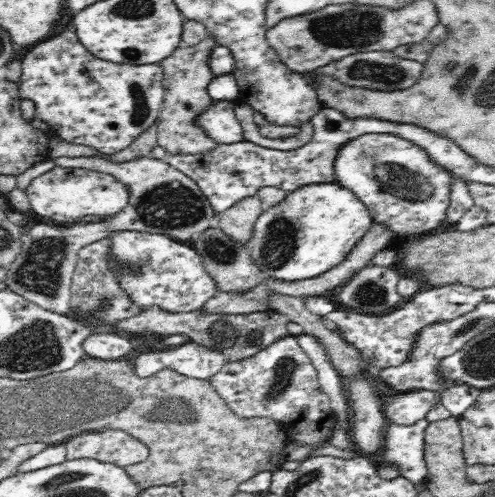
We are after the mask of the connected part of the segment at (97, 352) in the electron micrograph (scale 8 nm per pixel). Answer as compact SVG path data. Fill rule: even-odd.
M96 330L82 342L85 356L105 361L122 359L134 352L132 342L122 334L106 334Z

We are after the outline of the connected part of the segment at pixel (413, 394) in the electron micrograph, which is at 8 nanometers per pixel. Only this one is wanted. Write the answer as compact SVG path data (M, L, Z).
M412 390L405 394L390 396L385 417L389 424L411 426L426 419L427 414L440 404L440 395L432 391Z

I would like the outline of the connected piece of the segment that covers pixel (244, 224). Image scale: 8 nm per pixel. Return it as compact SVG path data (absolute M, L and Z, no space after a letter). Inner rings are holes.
M256 195L243 198L218 214L219 229L234 242L245 244L252 238L255 222L264 211L261 200Z

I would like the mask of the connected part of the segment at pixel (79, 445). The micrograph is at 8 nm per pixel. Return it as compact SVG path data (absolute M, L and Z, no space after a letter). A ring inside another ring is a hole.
M104 430L82 433L64 442L66 460L92 458L122 469L138 465L149 458L148 446L124 430Z

